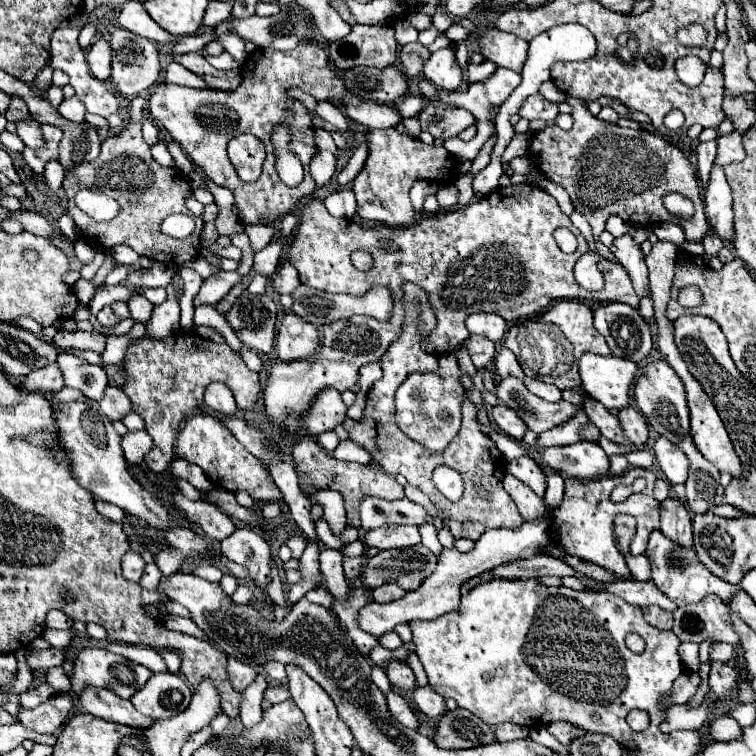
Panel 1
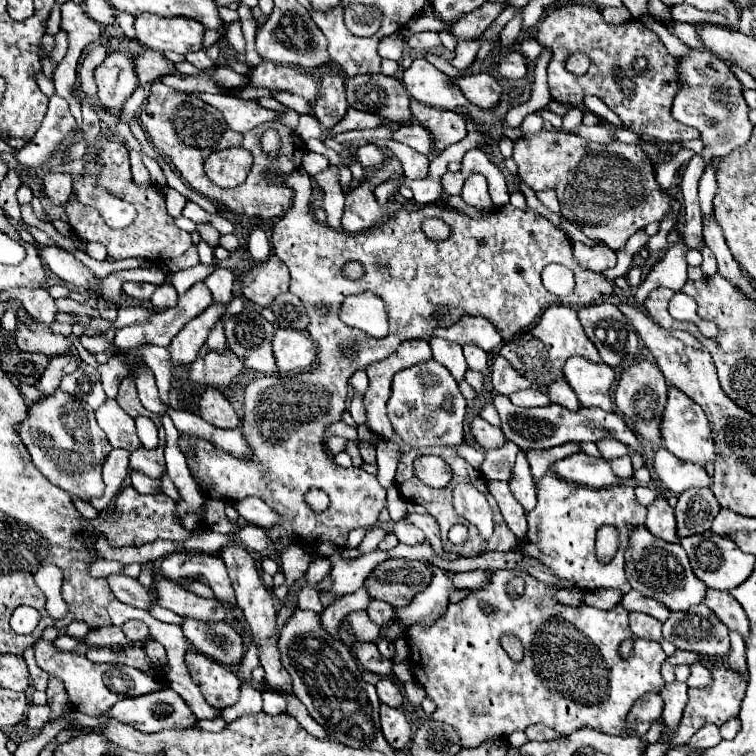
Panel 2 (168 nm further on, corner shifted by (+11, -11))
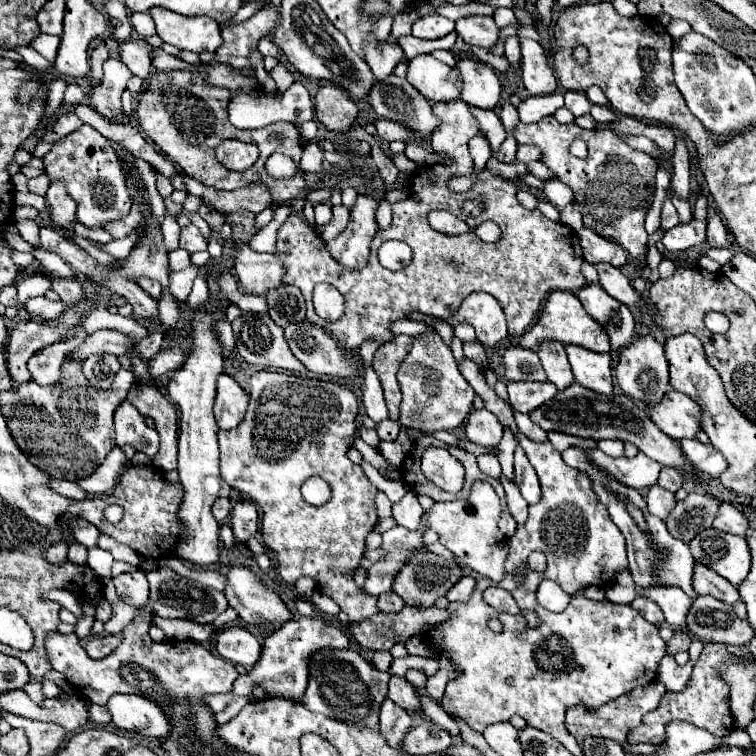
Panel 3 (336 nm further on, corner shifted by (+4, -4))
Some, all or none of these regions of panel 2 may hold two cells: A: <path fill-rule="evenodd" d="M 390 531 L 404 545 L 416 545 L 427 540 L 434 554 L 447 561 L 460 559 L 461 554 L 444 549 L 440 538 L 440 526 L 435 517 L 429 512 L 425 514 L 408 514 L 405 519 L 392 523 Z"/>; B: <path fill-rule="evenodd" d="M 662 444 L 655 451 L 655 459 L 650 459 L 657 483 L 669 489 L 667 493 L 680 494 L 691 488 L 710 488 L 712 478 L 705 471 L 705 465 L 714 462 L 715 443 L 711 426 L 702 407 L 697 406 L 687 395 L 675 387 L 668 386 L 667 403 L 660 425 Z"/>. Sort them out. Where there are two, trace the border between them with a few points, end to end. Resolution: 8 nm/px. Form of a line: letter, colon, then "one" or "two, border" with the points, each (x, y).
A: two, border (405, 520), (416, 526), (426, 539)
B: two, border (661, 447), (665, 447), (681, 459), (697, 462), (703, 466)

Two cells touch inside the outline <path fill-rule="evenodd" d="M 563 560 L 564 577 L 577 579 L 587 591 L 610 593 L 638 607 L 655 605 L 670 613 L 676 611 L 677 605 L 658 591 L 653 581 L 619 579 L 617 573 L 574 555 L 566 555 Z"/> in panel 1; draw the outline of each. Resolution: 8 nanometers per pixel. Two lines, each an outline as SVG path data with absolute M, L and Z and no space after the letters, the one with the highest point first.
M566 555L563 557L566 564L572 565L572 568L582 572L586 576L590 576L593 580L604 581L607 583L615 582L619 579L617 573L603 568L603 566L597 566L592 561L585 561L585 559L578 558L574 555Z
M564 564L564 577L577 579L585 586L587 591L610 593L638 607L655 605L670 613L675 612L677 608L677 605L672 603L672 600L658 591L658 587L653 584L653 581L616 579L615 582L607 583L593 580L592 577L584 575L569 564Z

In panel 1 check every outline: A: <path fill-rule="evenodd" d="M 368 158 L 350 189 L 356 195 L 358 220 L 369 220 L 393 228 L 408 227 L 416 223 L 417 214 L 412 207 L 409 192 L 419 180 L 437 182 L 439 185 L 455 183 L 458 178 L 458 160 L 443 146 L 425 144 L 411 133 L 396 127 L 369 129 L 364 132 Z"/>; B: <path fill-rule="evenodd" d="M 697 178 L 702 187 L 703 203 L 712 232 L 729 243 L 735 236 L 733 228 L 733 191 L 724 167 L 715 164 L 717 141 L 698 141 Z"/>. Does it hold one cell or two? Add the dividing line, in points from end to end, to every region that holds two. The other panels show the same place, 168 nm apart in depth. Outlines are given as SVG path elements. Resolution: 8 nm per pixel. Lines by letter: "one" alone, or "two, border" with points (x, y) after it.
A: one
B: two, border (714, 162), (708, 171), (707, 183), (703, 188)

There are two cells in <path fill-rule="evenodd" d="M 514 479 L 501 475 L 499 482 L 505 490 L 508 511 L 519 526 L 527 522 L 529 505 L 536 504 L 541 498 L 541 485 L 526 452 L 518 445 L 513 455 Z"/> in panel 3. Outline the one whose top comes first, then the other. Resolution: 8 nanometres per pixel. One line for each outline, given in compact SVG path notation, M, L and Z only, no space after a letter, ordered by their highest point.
M518 445L513 455L514 479L522 497L529 505L536 504L541 498L541 485L532 464L528 461L526 452Z
M503 475L500 476L499 482L502 483L502 487L505 490L508 511L510 511L510 514L512 514L512 517L514 517L519 526L524 525L529 516L528 502L522 497L516 482Z

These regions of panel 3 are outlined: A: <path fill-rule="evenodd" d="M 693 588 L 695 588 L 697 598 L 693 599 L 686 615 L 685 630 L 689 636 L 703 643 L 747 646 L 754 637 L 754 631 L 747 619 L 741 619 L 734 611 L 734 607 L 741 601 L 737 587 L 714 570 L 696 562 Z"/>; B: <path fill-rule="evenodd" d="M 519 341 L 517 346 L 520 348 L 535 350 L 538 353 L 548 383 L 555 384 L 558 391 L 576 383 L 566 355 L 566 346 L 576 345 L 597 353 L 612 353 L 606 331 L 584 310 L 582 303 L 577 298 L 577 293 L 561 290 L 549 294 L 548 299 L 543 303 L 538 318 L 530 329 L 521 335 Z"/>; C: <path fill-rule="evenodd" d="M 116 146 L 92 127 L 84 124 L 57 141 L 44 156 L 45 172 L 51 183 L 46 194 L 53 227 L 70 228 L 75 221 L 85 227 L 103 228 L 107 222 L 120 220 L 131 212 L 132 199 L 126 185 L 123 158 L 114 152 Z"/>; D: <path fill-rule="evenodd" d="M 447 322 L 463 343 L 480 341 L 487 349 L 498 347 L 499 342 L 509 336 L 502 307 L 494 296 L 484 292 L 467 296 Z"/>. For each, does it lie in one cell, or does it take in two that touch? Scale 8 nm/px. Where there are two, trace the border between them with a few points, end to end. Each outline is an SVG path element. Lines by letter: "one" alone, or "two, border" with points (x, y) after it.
A: two, border (697, 595), (712, 595), (733, 607)
B: two, border (564, 347), (559, 342), (551, 340), (543, 341), (534, 349)
C: two, border (51, 181), (60, 179), (64, 183), (68, 195), (75, 202), (75, 217), (77, 220)
D: two, border (453, 327), (457, 323), (468, 323), (473, 328), (478, 341)

